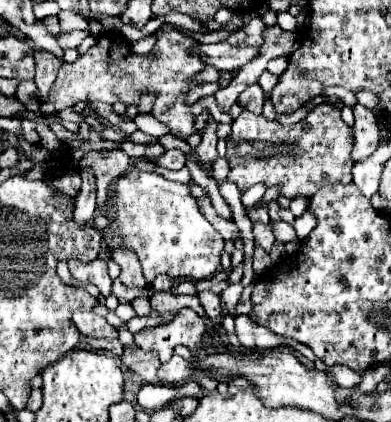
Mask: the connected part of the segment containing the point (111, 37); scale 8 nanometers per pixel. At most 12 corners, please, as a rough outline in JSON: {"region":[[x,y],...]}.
{"region":[[162,24],[140,56],[118,32],[60,66],[42,114],[102,100],[138,106],[186,140],[186,94],[208,66]]}

